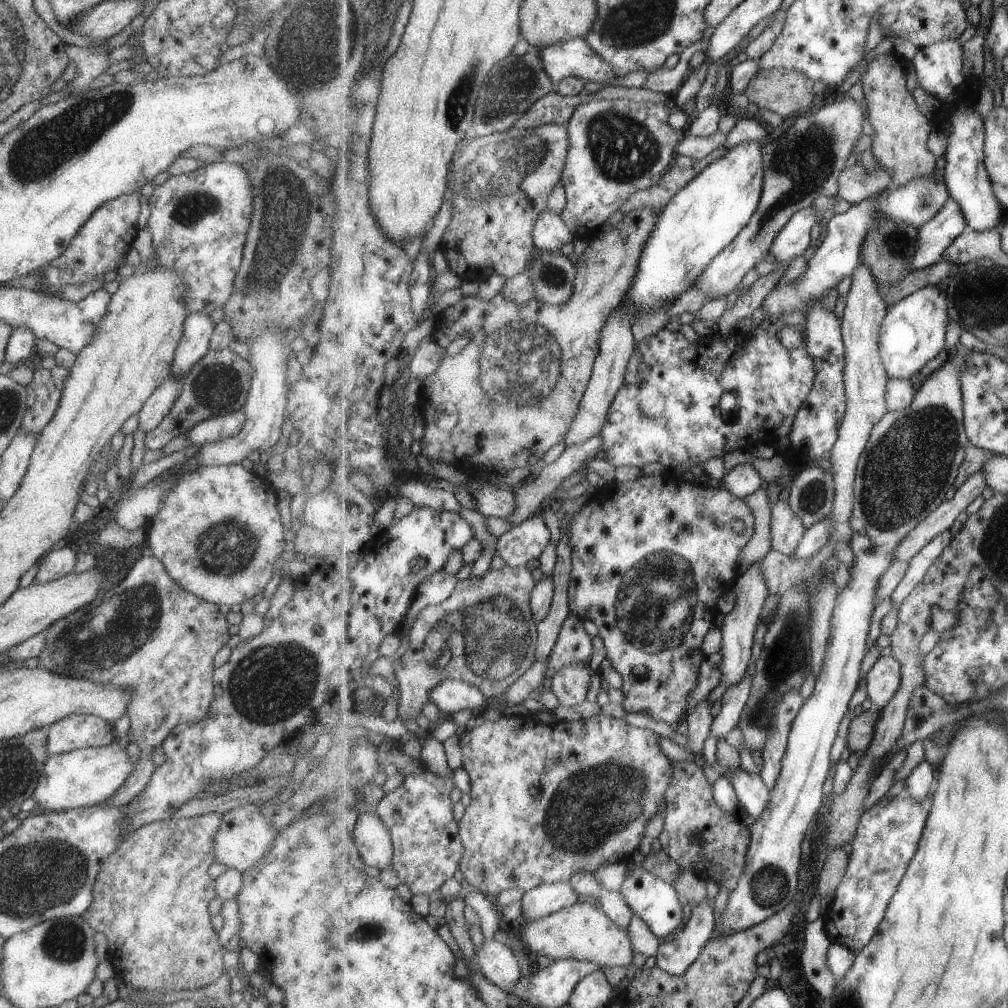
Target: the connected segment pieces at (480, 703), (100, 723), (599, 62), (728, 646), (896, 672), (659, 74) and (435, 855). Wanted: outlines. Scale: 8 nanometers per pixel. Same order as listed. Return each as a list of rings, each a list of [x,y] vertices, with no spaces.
[[[446,679],[433,688],[431,701],[445,717],[467,708],[479,714],[489,705],[489,699],[475,684],[464,679]]]
[[[71,714],[47,727],[47,754],[105,746],[116,740],[112,724],[93,715]]]
[[[583,38],[561,40],[559,44],[538,48],[541,62],[556,85],[567,77],[581,78],[589,82],[597,82],[603,86],[615,86],[611,81],[615,76],[615,64],[609,64],[591,48],[591,44]]]
[[[761,560],[753,562],[751,566],[741,574],[738,582],[733,590],[736,596],[735,607],[724,618],[723,629],[723,648],[722,653],[722,677],[727,687],[731,687],[737,682],[741,682],[747,674],[749,664],[751,664],[751,656],[753,656],[753,648],[755,646],[755,636],[761,624],[761,612],[763,612],[763,604],[769,596],[767,588],[767,580],[759,568]]]
[[[893,654],[879,657],[865,680],[874,707],[882,710],[894,699],[902,683],[902,666]]]
[[[695,42],[695,44],[691,44],[691,48],[687,48],[679,55],[679,61],[673,68],[661,67],[651,71],[643,83],[643,87],[663,94],[676,93],[691,73],[689,60],[699,48],[701,48],[701,42]]]
[[[423,767],[418,775],[409,775],[403,778],[402,783],[393,791],[385,795],[372,795],[370,803],[374,810],[381,816],[387,828],[391,830],[391,838],[394,844],[394,857],[392,868],[396,872],[401,883],[404,883],[414,895],[433,894],[439,890],[447,880],[453,878],[453,874],[460,870],[460,862],[466,851],[462,836],[459,834],[459,821],[453,816],[453,802],[451,802],[451,790],[456,787],[455,774],[451,772],[447,778],[441,778]]]

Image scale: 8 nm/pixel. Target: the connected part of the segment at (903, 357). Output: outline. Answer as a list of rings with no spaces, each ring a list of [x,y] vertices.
[[[937,285],[925,286],[899,301],[883,320],[880,348],[890,378],[911,378],[945,346],[947,326],[951,322],[950,297]]]

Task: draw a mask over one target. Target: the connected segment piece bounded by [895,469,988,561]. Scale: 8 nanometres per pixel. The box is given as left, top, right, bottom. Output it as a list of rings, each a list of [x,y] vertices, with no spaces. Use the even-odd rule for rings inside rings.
[[[981,469],[977,474],[973,474],[961,488],[958,488],[953,498],[946,500],[934,510],[922,523],[918,524],[913,532],[903,544],[899,544],[898,551],[895,552],[897,560],[911,560],[917,556],[927,544],[933,542],[939,534],[949,530],[955,520],[967,510],[967,506],[983,494],[987,488],[987,472]]]

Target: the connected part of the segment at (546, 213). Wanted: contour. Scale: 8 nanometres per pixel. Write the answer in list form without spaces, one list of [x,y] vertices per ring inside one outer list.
[[[543,210],[533,231],[534,243],[538,252],[558,254],[569,242],[573,242],[575,235],[565,224],[561,215],[550,210]]]

